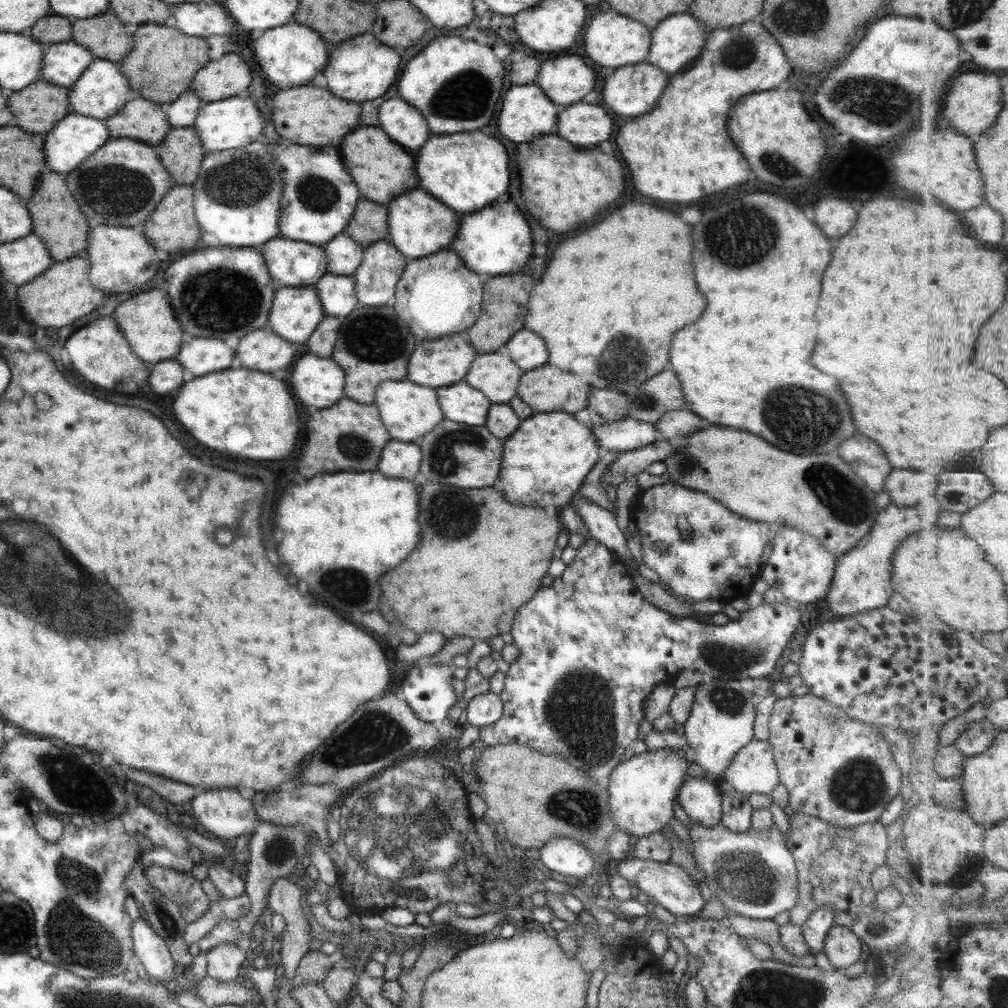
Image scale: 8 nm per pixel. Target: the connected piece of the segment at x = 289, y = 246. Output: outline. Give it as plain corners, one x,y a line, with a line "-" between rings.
278,236
267,240
260,253
275,289
313,285
326,273
327,262
319,245

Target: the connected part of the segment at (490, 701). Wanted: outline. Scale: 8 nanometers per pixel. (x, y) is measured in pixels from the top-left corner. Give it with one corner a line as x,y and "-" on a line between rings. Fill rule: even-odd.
487,691
467,701
463,708
462,724
479,729
494,724
502,716
502,702
498,694

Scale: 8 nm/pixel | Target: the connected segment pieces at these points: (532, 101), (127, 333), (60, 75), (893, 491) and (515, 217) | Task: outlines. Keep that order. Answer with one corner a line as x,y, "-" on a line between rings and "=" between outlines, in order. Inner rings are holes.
533,84
509,86
501,98
501,108
497,114
497,134
513,143
529,142
555,132
555,118
557,118
555,106
541,94
537,86
=
154,288
120,302
111,314
117,328
128,342
132,353
145,366
173,358
186,335
174,317
169,299
164,290
=
71,40
47,45
42,50
37,80
43,79
67,88
78,79
91,59
91,53
86,48
=
891,470
885,478
883,490
887,492
889,501
896,507
912,508
923,500
935,500
937,485
935,474
919,474
909,470
=
495,202
477,212
459,216
457,232
449,250
461,259
471,272
485,274
483,278
517,272
531,258
531,230
523,214
511,202

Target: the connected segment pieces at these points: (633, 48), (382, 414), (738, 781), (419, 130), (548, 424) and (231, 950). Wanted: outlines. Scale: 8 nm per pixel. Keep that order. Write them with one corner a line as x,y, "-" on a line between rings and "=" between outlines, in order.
619,13
595,14
583,32
583,50
591,58
590,64
599,64
607,68
617,68
641,62
648,53
649,29
645,28
639,22
629,20
629,17
623,18
=
406,378
398,381
385,380
374,390
374,402
380,421
391,439
415,442
444,418
439,408
434,388
413,384
=
753,741
735,752
722,774
722,782
737,793
769,795
779,784
773,754
766,741
=
391,98
380,104
377,120
379,120
379,128
395,144
403,146
408,153
414,154
417,148
433,136
421,113
401,98
=
533,412
529,418
520,422
521,424
517,426
517,428
513,431
513,434
510,434
506,439
502,440
500,469
496,484
493,487
503,494
503,498
505,498
509,504
525,504
525,506
541,509
548,505
556,508
565,506
573,499
573,496
575,496
577,489
580,487
584,476
588,474
589,469
594,465
596,458
599,456
598,446
590,428
583,425
583,423
575,421
573,415
567,412
=
233,943
216,944
206,951
206,974
221,982
235,979
241,962
246,958

